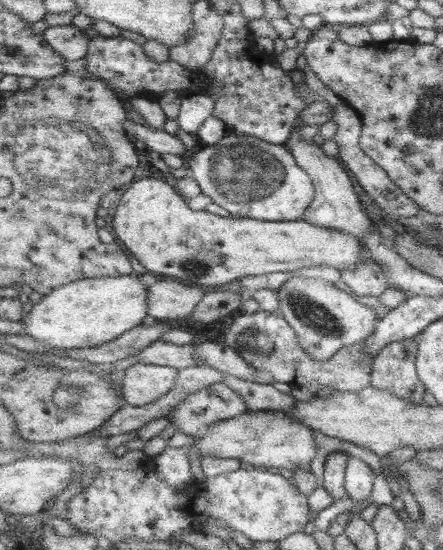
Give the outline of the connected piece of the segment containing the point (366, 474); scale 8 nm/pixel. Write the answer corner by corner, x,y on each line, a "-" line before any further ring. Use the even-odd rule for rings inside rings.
349,457
344,484
346,497
351,498
354,502
369,499
374,478
375,474
368,463
357,457

